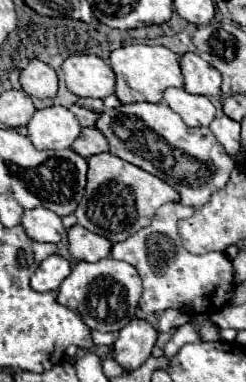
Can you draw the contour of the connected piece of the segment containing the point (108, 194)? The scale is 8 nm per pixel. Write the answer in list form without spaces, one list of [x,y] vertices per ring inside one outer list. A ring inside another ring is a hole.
[[[111,153],[93,155],[87,159],[87,163],[87,187],[81,203],[75,209],[75,217],[81,227],[109,239],[111,243],[125,241],[139,229],[147,227],[161,205],[179,201],[179,193],[171,185],[123,159],[117,159]]]

